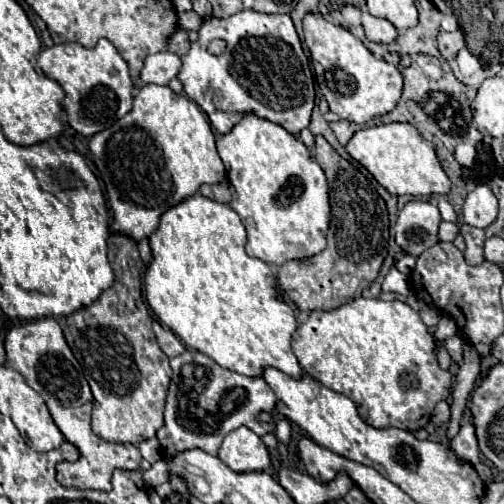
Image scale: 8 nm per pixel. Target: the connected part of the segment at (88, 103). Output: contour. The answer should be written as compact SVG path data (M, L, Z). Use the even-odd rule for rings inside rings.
M99 39L91 49L85 49L79 43L45 47L37 57L37 65L49 79L55 79L63 87L65 99L61 105L67 115L67 123L75 129L75 133L83 137L91 137L111 127L117 119L131 111L133 85L129 67L107 39Z

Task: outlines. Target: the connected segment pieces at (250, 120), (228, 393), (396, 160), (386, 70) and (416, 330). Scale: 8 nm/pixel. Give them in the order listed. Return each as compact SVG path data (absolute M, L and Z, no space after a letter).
M245 113L229 133L217 137L217 151L227 165L231 189L229 205L241 217L241 223L247 229L245 249L249 257L257 257L269 265L283 265L289 259L307 259L325 249L325 235L331 219L329 185L323 169L311 157L309 147L305 147L281 125L255 117L253 113Z
M187 349L171 359L171 385L165 405L165 425L157 431L157 441L163 457L175 457L189 449L203 449L217 455L223 437L241 425L259 429L257 415L261 411L271 413L275 409L275 395L265 379L243 377L235 371L227 371L207 355Z
M387 123L359 129L345 145L347 153L359 161L391 195L447 195L451 181L437 161L435 149L409 123Z
M319 12L307 13L303 17L303 33L311 53L315 81L327 99L329 109L341 119L359 125L389 113L397 105L403 91L403 77L399 69L383 59L375 59L373 53L365 49L363 41L353 37L345 27L333 25L325 16L325 19L321 16Z
M359 297L331 311L311 311L309 319L293 333L293 353L309 377L349 397L357 405L361 419L377 429L423 429L433 415L435 403L451 395L451 373L439 367L427 325L421 321L419 313L403 301Z

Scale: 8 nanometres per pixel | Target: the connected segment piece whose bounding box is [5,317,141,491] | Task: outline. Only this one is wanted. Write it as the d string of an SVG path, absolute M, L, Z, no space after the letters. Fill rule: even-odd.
M45 317L13 327L5 337L5 351L7 351L5 365L19 371L25 377L27 385L43 397L63 437L69 443L73 443L81 453L81 457L73 463L57 463L55 467L57 481L63 487L83 489L83 491L85 489L111 491L111 475L115 469L127 469L127 471L139 469L141 453L135 445L109 443L93 433L91 429L93 395L89 383L83 375L81 365L77 363L69 345L65 343L59 323L53 317Z

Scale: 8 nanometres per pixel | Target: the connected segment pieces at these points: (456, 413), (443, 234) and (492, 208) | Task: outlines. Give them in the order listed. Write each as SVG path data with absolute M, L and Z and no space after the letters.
M465 343L465 353L463 353L463 363L459 365L459 373L457 373L457 385L453 389L453 403L451 403L451 423L449 423L449 431L447 437L455 437L455 433L459 431L459 421L461 421L461 413L467 405L469 393L475 389L475 379L479 375L479 355L477 351Z
M441 221L441 225L439 225L439 239L441 241L453 241L457 233L459 233L459 227L455 223Z
M477 185L463 203L463 221L473 227L487 227L497 219L497 197L487 185Z

